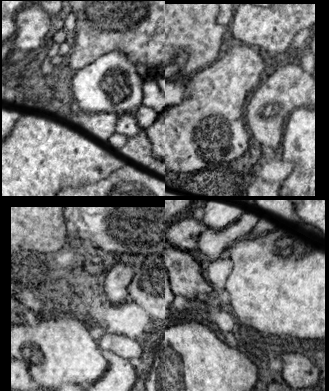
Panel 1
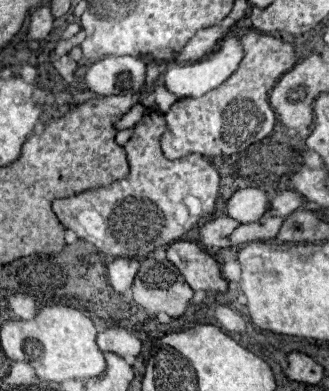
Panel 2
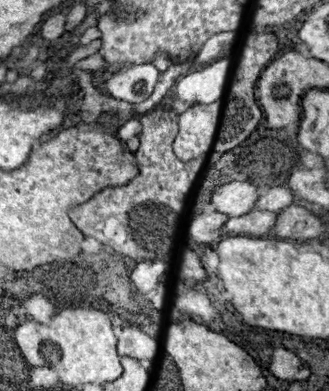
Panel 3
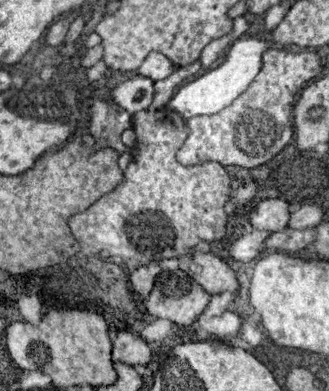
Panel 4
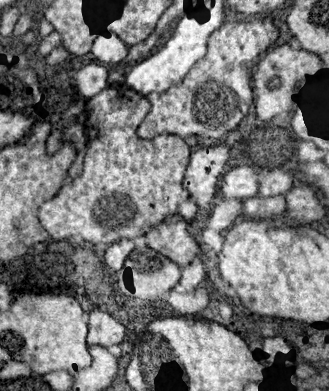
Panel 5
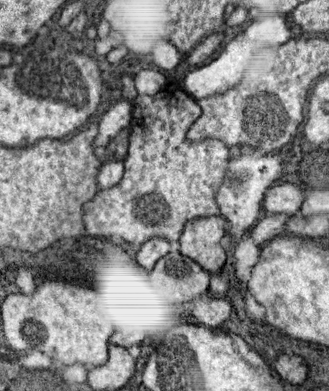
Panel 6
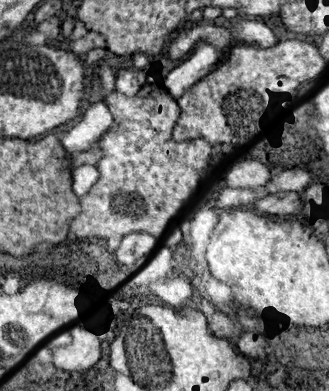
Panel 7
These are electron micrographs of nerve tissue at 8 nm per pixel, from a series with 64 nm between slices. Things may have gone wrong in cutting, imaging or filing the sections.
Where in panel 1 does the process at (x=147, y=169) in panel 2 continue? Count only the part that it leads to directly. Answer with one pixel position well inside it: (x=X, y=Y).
(x=142, y=218)

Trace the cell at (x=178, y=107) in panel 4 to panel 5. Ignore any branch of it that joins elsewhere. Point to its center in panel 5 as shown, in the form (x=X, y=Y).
(x=171, y=63)

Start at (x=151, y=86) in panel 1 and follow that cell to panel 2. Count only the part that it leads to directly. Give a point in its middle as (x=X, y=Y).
(x=164, y=98)

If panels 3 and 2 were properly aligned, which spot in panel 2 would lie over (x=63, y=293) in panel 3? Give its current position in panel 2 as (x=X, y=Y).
(x=43, y=287)

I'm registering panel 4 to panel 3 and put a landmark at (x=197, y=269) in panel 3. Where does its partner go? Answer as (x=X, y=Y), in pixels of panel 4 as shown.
(x=233, y=289)

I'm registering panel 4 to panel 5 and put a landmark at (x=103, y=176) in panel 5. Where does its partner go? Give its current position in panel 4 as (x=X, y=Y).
(x=140, y=195)

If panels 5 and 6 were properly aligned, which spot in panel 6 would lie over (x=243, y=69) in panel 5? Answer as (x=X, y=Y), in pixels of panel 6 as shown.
(x=296, y=87)

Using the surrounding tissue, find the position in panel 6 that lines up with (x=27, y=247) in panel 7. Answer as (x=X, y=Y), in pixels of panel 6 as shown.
(x=41, y=241)

